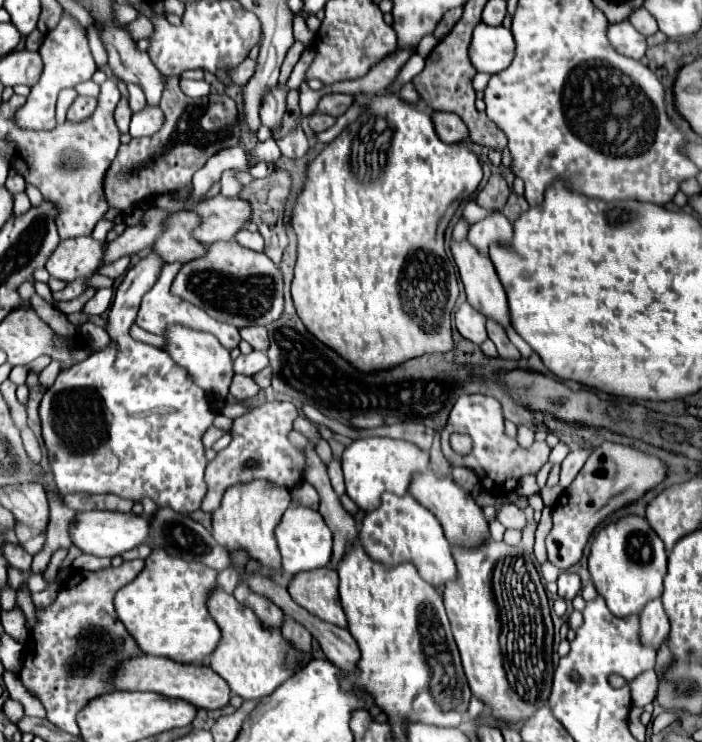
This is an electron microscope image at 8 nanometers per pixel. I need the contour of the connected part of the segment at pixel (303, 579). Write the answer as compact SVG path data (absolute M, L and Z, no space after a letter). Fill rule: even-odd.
M332 568L298 574L298 578L292 578L288 592L294 602L306 608L312 616L318 616L334 626L348 628L348 618L338 596L338 574Z

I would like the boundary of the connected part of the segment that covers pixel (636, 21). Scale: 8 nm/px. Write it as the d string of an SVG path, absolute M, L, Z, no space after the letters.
M638 10L638 14L630 14L630 24L638 30L638 32L642 32L644 36L652 36L652 34L656 34L658 32L658 24L656 24L656 20L654 20L654 16L648 12L648 10Z

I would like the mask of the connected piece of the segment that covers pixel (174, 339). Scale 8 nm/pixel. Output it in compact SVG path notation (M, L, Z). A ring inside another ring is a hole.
M172 324L172 326L166 326L162 338L166 342L164 350L170 354L170 358L178 366L182 366L194 378L194 382L198 382L198 386L202 386L206 392L214 394L214 398L224 400L228 396L228 386L234 376L232 358L230 358L230 352L218 342L218 338L214 338L214 334L208 334L202 330L192 330L182 324Z

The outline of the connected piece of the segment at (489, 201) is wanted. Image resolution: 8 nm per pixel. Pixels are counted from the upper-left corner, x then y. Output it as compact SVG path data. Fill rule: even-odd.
M492 172L486 186L476 196L476 202L486 210L502 210L508 200L508 194L510 194L510 188L508 188L506 180L502 178L502 174Z

